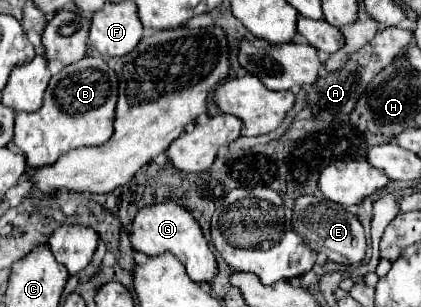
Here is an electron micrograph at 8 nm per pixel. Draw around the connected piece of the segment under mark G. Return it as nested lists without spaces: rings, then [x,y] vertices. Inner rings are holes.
[[[161,202],[145,206],[137,212],[131,224],[129,234],[131,246],[143,254],[161,254],[163,250],[171,250],[177,260],[185,266],[185,272],[195,282],[207,282],[217,274],[217,264],[213,260],[213,252],[209,250],[209,244],[201,232],[201,226],[195,222],[195,218],[179,204],[175,202]]]

